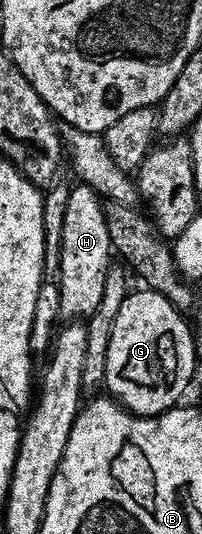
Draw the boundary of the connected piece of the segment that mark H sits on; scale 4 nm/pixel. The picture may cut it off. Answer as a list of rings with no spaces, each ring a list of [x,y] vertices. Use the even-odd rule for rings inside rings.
[[[72,184],[69,188],[69,200],[65,202],[65,219],[61,226],[57,313],[67,317],[63,319],[86,319],[93,311],[97,311],[101,291],[105,291],[105,275],[112,264],[113,250],[109,227],[105,227],[103,201],[88,185]]]

